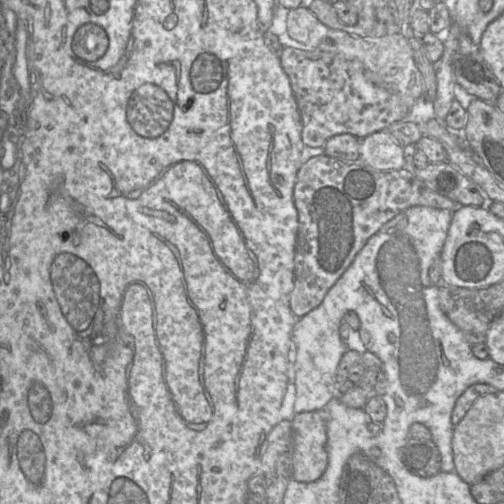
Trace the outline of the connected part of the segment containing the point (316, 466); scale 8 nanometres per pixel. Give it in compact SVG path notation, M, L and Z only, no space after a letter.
M323 411L302 412L292 419L294 431L292 478L298 482L309 483L318 480L328 465L326 420Z

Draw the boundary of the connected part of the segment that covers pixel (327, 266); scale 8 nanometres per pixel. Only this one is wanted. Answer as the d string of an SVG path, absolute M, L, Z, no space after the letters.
M325 154L313 155L301 166L293 198L298 211L298 237L290 309L297 318L305 316L322 303L327 292L351 265L367 241L396 215L413 206L428 206L450 211L459 207L455 201L435 192L406 168L378 171L361 160L340 160Z

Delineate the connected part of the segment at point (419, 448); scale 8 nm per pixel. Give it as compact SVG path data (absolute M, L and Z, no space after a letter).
M409 437L399 450L399 457L414 475L431 477L441 471L441 454L430 440Z

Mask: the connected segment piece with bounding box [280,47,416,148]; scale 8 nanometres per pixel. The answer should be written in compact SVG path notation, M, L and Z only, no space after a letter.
M286 47L280 63L290 79L302 122L302 141L309 148L323 148L326 141L339 134L351 134L359 140L402 121L416 100L390 92L372 83L359 62L338 53L300 50Z

